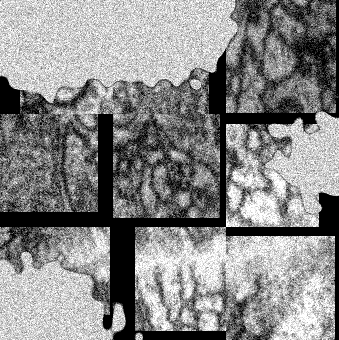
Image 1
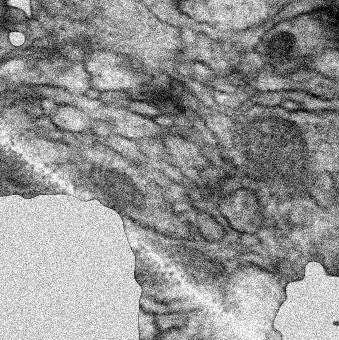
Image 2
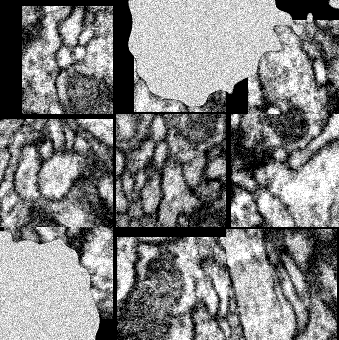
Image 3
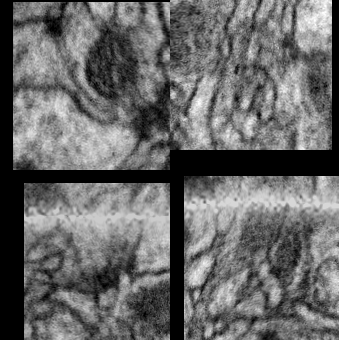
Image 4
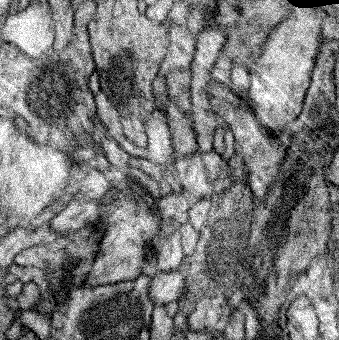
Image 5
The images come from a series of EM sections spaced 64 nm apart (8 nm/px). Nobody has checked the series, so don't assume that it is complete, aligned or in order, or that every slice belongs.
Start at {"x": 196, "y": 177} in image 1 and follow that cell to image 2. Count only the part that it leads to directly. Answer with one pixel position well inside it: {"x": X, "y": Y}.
{"x": 180, "y": 95}

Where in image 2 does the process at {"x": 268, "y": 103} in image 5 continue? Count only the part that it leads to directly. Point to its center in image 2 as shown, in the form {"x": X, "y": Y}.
{"x": 259, "y": 299}

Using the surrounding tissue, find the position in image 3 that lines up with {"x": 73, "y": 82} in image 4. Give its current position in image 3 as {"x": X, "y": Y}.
{"x": 323, "y": 136}

